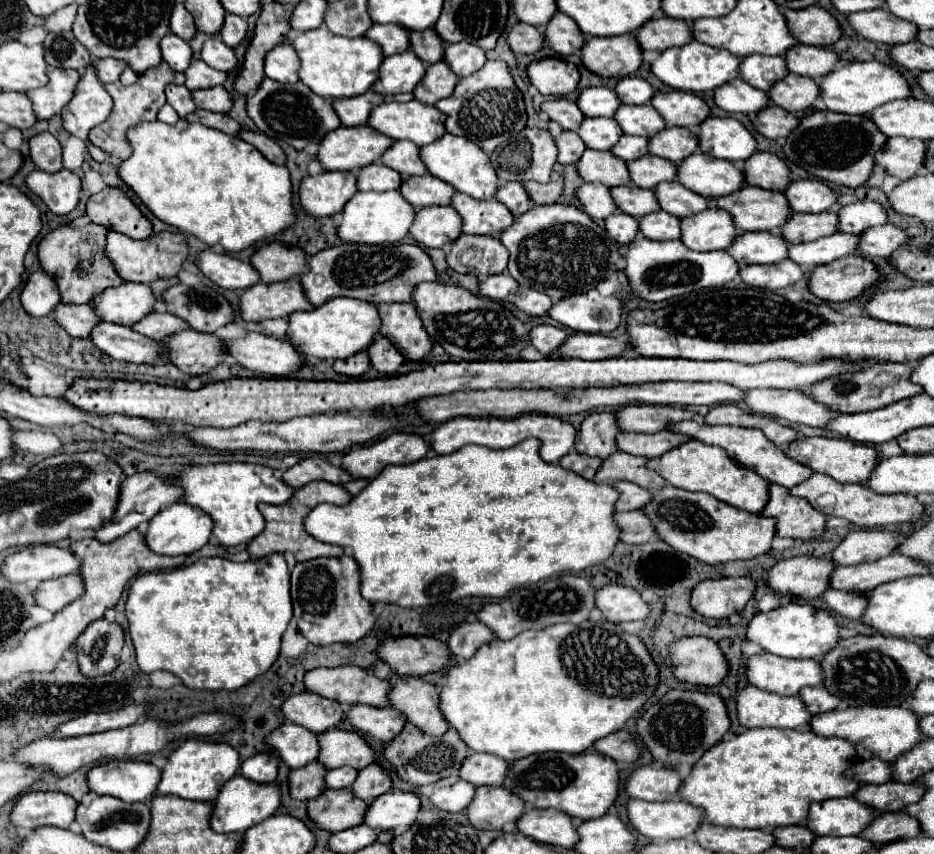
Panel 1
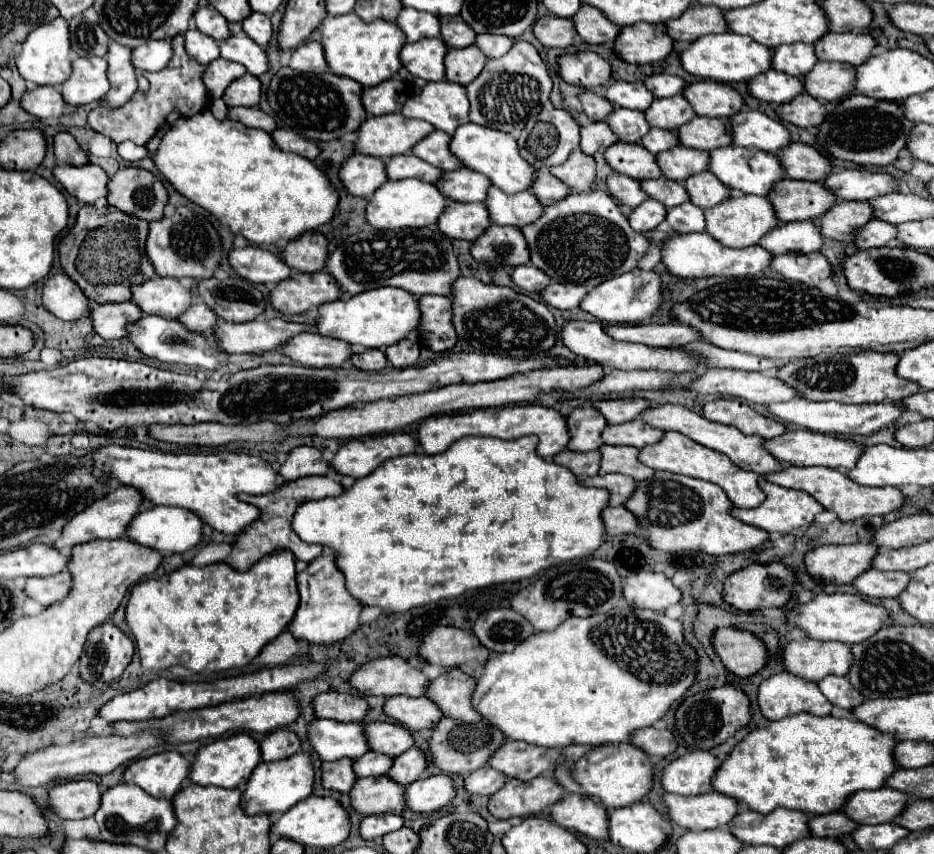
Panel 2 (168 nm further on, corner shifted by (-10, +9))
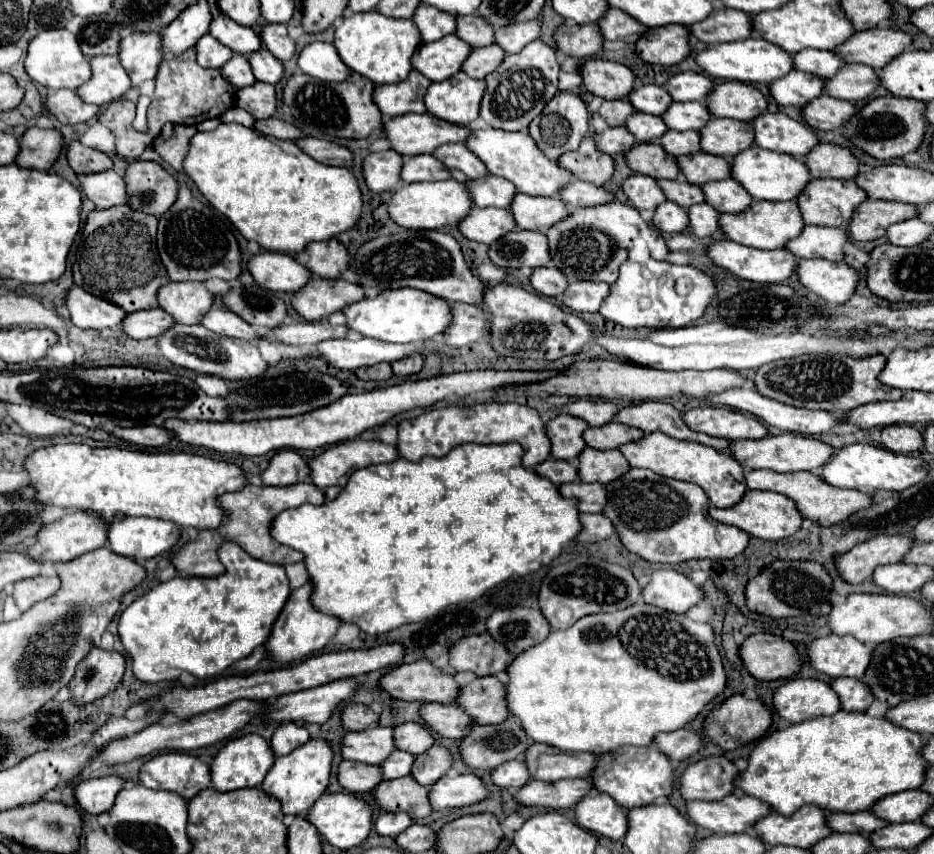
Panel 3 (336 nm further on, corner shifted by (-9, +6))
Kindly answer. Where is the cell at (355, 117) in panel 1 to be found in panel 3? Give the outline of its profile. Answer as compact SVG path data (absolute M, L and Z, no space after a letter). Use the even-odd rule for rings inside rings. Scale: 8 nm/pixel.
M412 70L410 76L404 82L376 86L374 88L374 104L378 106L378 110L384 116L402 116L402 114L410 114L410 112L426 112L422 98L424 98L424 94L426 94L426 90L428 90L430 84L432 82L428 78L424 78L418 70Z

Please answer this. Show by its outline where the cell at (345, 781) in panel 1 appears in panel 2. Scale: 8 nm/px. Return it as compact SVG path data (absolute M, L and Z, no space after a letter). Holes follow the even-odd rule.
M367 751L367 755L363 755L363 759L357 759L355 761L355 773L359 777L379 777L379 775L387 775L389 769L393 767L393 759L395 757L391 757L391 755Z

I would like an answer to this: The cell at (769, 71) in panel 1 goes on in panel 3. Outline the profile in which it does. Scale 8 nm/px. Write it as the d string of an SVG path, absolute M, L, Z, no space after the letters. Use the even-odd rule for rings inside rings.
M804 48L794 54L794 68L802 72L810 72L818 78L830 78L842 66L840 58L834 52Z

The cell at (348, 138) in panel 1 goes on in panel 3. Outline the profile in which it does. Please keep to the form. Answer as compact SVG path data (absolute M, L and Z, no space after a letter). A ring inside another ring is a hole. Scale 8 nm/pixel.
M430 114L396 116L384 124L390 148L402 156L430 154L434 148L448 142L464 142L468 128L440 122Z

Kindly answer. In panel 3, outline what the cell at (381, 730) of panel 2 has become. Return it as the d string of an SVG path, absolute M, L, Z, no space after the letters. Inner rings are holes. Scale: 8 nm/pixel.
M400 724L394 726L394 744L398 750L406 750L416 756L428 750L434 744L434 738L420 724Z

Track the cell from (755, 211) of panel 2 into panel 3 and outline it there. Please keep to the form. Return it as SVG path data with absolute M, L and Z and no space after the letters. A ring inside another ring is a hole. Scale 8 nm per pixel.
M752 202L750 210L742 210L742 214L720 214L720 230L726 234L726 238L752 248L762 250L774 250L784 248L784 244L790 238L796 238L802 228L802 216L796 202Z

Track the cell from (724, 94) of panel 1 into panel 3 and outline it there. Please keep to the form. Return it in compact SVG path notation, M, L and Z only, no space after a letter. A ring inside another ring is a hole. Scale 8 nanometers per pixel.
M790 70L786 78L770 84L770 96L780 106L804 106L824 92L824 80L800 70Z

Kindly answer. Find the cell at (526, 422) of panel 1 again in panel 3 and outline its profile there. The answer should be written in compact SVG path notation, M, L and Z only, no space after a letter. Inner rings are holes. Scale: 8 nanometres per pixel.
M488 402L488 404L476 404L476 406L450 406L450 408L436 408L430 412L420 414L418 418L404 420L398 426L398 452L402 458L410 462L420 462L424 456L442 458L446 456L454 446L464 442L476 442L476 444L504 444L504 442L518 442L524 448L522 464L526 468L536 468L540 462L544 462L550 456L550 438L546 434L546 424L542 422L540 414L534 408L516 404L516 402Z

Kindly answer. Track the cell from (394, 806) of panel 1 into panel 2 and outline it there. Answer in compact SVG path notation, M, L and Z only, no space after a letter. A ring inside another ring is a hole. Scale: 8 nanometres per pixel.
M449 775L423 777L407 785L405 791L407 809L417 813L431 813L455 799L455 783Z

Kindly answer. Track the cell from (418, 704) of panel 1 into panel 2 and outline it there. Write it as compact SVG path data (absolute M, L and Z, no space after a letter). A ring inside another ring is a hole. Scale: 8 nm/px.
M451 669L439 679L431 681L425 697L435 699L445 717L463 719L465 723L481 721L479 711L471 705L471 695L475 691L475 677L463 673L461 669Z

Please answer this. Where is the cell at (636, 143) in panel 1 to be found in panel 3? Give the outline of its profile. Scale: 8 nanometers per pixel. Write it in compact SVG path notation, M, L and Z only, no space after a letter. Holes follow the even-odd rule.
M668 130L660 138L660 146L666 148L666 152L670 152L672 156L694 154L700 150L698 132L672 132L672 130Z

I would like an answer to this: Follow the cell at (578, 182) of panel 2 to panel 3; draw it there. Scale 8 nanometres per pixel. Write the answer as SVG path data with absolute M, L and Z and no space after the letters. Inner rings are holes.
M584 138L576 152L562 154L558 164L564 166L564 170L570 170L574 178L594 182L596 186L602 186L606 180L610 180L614 172L614 160L608 154L598 152L592 138Z

